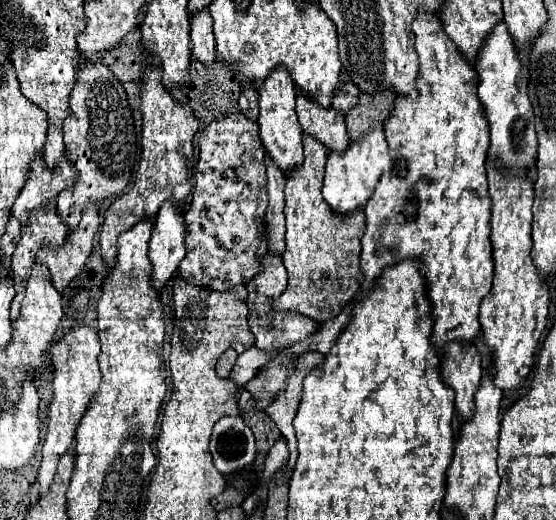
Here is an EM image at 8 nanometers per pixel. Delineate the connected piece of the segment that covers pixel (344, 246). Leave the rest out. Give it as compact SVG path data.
M304 134L304 164L302 164L302 168L298 168L298 172L292 172L286 180L286 208L284 208L286 252L282 256L282 262L288 272L288 288L272 304L272 308L278 312L298 312L320 324L338 316L342 312L344 304L356 294L356 290L360 286L362 272L360 272L358 262L360 262L360 238L364 234L364 212L362 210L346 216L346 220L338 220L338 216L334 216L334 212L330 212L330 208L324 204L320 188L322 188L326 160L328 160L328 150L316 138Z

